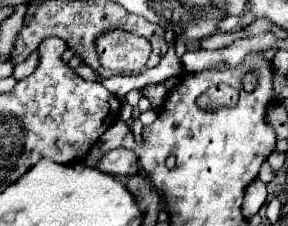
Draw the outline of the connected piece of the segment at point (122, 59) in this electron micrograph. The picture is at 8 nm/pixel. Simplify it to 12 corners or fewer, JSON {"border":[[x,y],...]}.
{"border":[[124,30],[96,38],[106,70],[142,70],[150,42]]}

